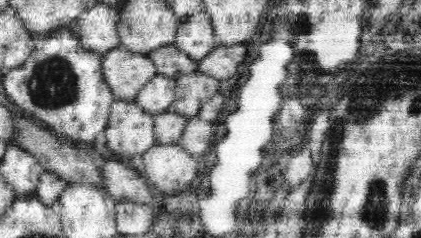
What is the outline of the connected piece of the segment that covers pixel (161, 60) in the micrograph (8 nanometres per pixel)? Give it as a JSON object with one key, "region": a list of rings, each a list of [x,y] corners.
{"region":[[[173,43],[152,50],[148,53],[148,57],[156,66],[158,75],[165,75],[173,79],[198,69],[198,62],[192,60],[188,54],[178,50]]]}

